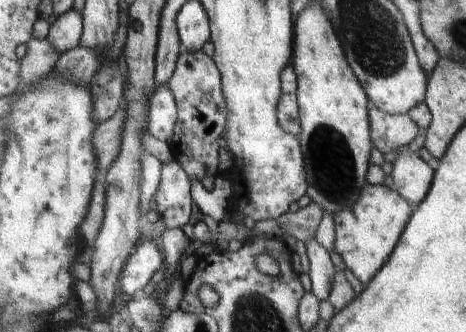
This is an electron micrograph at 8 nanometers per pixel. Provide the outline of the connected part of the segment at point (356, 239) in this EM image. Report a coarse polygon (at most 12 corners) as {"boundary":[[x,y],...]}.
{"boundary":[[365,184],[333,215],[334,252],[364,286],[389,260],[408,201]]}

